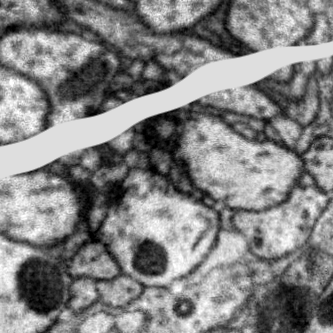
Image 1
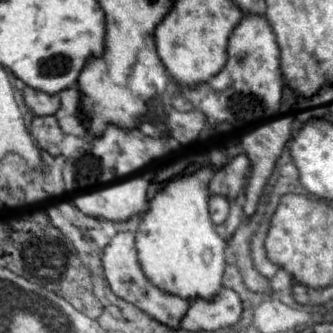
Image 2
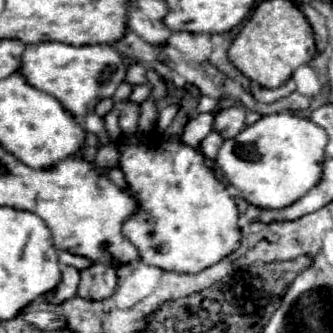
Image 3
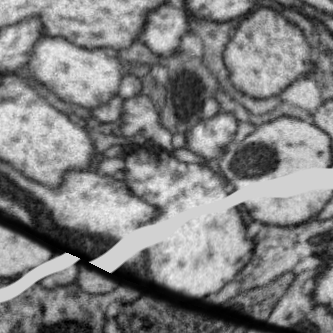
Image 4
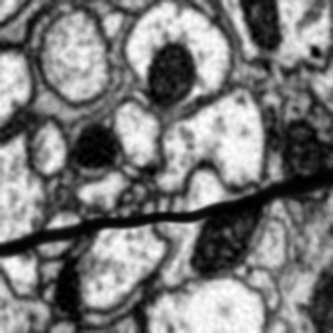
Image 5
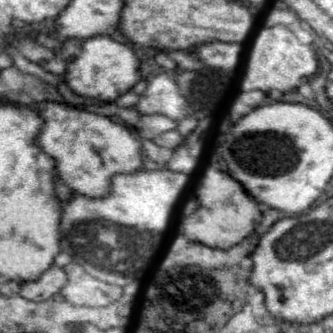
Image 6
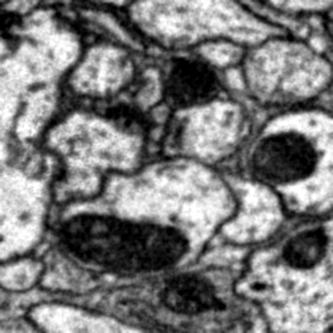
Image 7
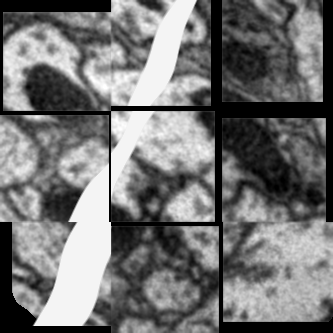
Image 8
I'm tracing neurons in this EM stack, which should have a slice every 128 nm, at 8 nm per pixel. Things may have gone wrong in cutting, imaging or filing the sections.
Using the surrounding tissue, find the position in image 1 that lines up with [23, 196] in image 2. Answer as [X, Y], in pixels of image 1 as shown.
[159, 327]

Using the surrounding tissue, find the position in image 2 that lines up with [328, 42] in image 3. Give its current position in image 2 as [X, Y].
[310, 304]

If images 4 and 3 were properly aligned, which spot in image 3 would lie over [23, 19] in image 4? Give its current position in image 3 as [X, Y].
[28, 22]

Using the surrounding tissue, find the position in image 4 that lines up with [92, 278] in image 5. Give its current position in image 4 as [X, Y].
[22, 114]

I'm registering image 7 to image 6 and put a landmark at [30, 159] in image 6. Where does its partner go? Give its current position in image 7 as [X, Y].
[19, 155]

